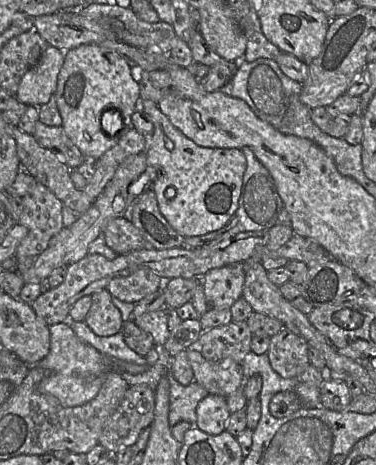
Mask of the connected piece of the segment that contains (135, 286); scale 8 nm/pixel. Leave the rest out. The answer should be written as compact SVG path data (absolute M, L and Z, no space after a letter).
M145 267L128 276L113 278L106 289L113 297L135 304L147 295L161 290L164 283L155 271Z

